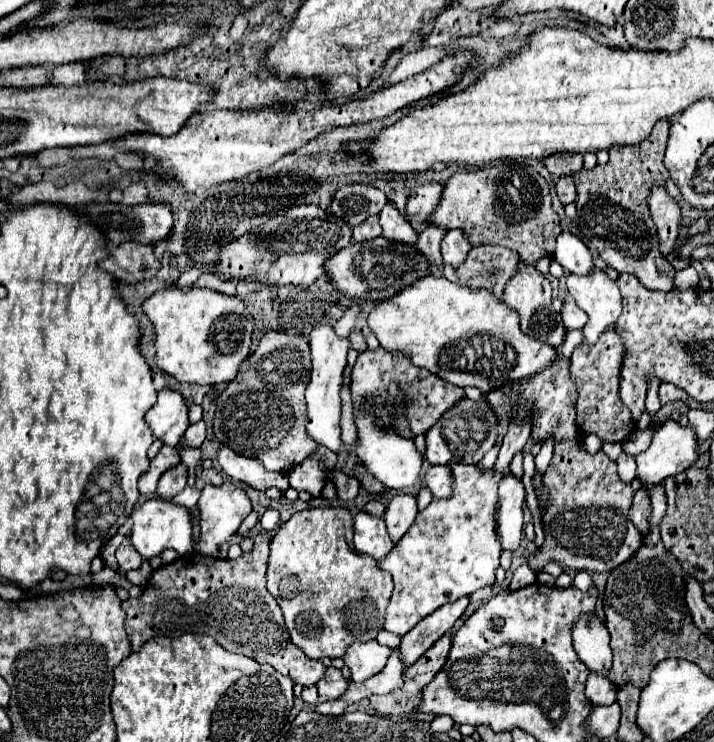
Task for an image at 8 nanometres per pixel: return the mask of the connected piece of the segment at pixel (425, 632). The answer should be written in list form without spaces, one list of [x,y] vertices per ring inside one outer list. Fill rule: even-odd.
[[[459,597],[455,603],[447,603],[439,607],[439,611],[433,611],[429,617],[421,619],[407,635],[403,635],[399,651],[407,665],[413,665],[439,637],[443,637],[453,623],[463,615],[463,611],[469,605],[469,597]]]

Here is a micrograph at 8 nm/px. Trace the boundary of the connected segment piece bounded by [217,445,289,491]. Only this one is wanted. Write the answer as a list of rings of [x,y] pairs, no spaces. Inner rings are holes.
[[[221,447],[217,453],[219,465],[225,471],[225,475],[245,481],[249,485],[253,485],[255,489],[267,489],[271,485],[279,487],[279,489],[287,489],[287,477],[279,475],[279,473],[269,473],[263,469],[263,465],[257,459],[247,459],[237,455],[235,451],[231,451],[229,447]]]

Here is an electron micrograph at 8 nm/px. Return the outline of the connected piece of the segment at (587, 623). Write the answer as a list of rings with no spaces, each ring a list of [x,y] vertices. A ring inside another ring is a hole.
[[[583,617],[573,627],[573,647],[579,659],[587,665],[591,673],[609,675],[611,671],[611,649],[609,631],[605,623],[597,617]]]

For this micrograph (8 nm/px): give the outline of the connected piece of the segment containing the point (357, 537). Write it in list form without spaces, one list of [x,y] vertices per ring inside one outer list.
[[[365,511],[355,513],[355,535],[353,535],[355,549],[359,553],[371,555],[373,559],[385,559],[395,545],[387,535],[387,527],[381,517],[367,515]]]

